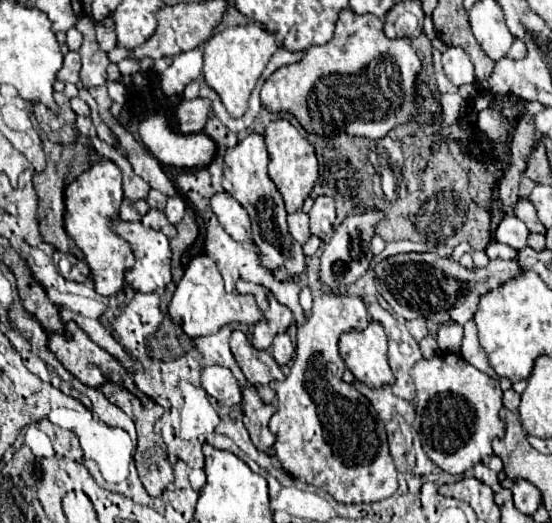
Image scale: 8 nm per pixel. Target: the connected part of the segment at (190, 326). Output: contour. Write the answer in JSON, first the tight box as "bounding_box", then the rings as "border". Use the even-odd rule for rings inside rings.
{"bounding_box":[169,255,263,339],"border":[[[207,255],[195,257],[189,267],[185,269],[183,279],[177,283],[177,289],[173,293],[169,315],[175,323],[175,327],[183,333],[187,333],[191,339],[199,335],[211,335],[217,333],[223,325],[229,323],[245,323],[255,325],[263,321],[263,313],[255,303],[253,295],[241,295],[241,293],[227,293],[223,287],[223,277],[215,265],[215,261]]]}

